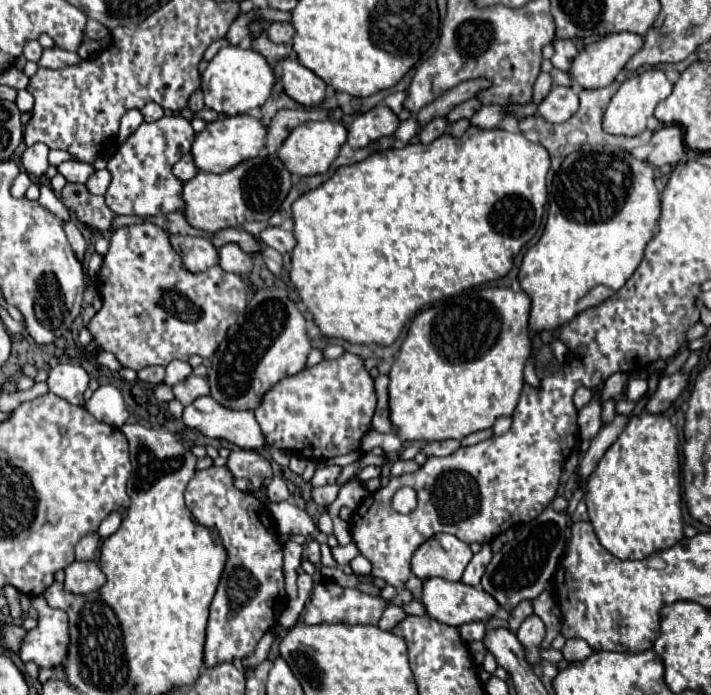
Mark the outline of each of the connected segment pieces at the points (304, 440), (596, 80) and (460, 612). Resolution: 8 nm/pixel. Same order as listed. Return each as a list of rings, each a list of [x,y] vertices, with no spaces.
[[[346,352],[336,360],[322,360],[320,364],[312,368],[304,368],[296,376],[288,376],[280,380],[264,396],[262,404],[254,410],[254,416],[258,424],[262,426],[262,432],[270,446],[300,454],[304,458],[310,458],[312,454],[316,460],[320,460],[320,458],[334,458],[334,456],[342,456],[352,450],[358,450],[362,436],[370,430],[374,408],[376,408],[374,380],[366,372],[364,360]]]
[[[608,34],[594,44],[586,44],[584,50],[578,52],[578,56],[572,60],[570,78],[586,90],[610,86],[616,74],[640,48],[642,36],[638,34]]]
[[[442,578],[424,580],[422,604],[424,604],[424,610],[430,618],[434,618],[442,624],[456,626],[456,628],[460,628],[462,624],[472,622],[472,620],[488,620],[498,610],[498,602],[490,594],[486,594],[484,590],[476,590],[474,586],[468,586],[462,582],[448,582]]]

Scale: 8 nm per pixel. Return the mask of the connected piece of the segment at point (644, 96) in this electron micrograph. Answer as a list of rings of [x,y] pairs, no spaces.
[[[648,70],[648,72],[642,72],[638,76],[624,80],[606,108],[602,128],[612,136],[638,136],[638,134],[642,134],[646,130],[648,116],[654,114],[654,108],[658,106],[658,102],[668,98],[670,92],[672,92],[672,84],[668,82],[668,78],[662,70]]]

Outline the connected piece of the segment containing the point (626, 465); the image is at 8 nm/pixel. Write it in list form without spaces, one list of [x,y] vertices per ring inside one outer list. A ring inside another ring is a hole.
[[[662,414],[632,416],[586,480],[588,516],[600,544],[620,560],[644,560],[684,538],[678,432]]]

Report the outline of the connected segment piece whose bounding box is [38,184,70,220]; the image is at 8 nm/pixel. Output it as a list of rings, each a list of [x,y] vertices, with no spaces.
[[[46,184],[40,186],[40,198],[38,198],[38,204],[42,204],[42,208],[50,210],[52,214],[56,214],[60,220],[70,220],[70,214],[68,214],[68,210],[64,208],[64,204],[56,198],[56,194],[52,192],[52,188],[46,186]]]

